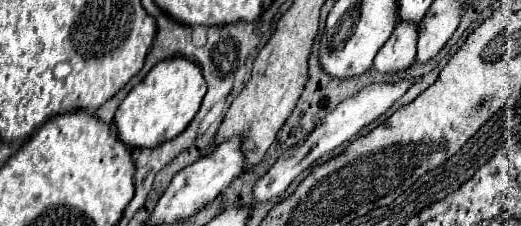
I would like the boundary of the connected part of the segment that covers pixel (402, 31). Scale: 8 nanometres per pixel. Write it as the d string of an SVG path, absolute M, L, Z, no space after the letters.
M397 24L393 36L381 46L375 56L373 70L375 72L397 72L405 70L417 54L417 28L409 28L409 24Z

